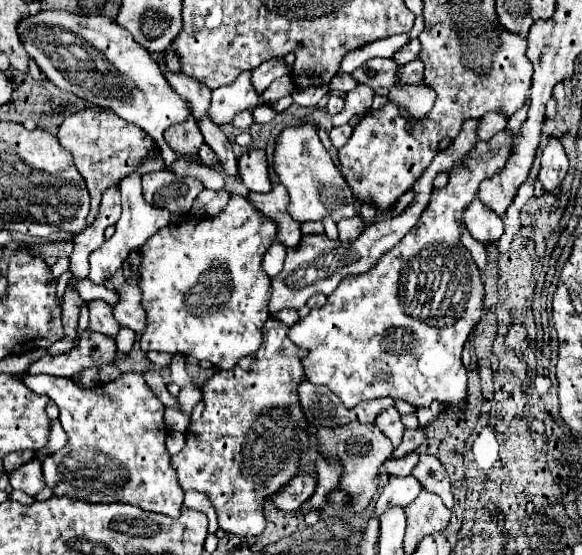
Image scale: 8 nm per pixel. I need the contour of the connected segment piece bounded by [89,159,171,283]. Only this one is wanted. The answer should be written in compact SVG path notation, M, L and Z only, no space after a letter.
M155 159L155 161L145 161L137 173L129 175L127 179L121 181L119 189L121 189L121 205L123 205L123 213L121 213L121 219L115 223L117 231L111 239L107 239L99 249L95 249L91 255L89 255L89 265L91 265L91 271L89 271L89 279L93 283L105 283L107 279L111 279L111 275L121 267L123 259L129 255L131 249L139 249L153 233L157 233L161 227L169 225L171 223L171 213L167 213L165 209L155 209L153 205L147 205L147 201L143 199L143 193L141 193L141 175L149 173L149 171L159 171L163 169L163 159Z

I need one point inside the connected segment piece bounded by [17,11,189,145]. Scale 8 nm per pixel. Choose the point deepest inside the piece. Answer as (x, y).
(91, 56)

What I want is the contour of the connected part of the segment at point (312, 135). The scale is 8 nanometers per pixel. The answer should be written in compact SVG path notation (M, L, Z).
M301 123L293 127L285 127L275 141L275 157L273 167L279 181L285 185L289 193L287 213L299 223L305 221L321 221L323 217L331 217L335 223L345 217L355 217L355 199L339 169L333 165L331 155L325 151L319 141L315 123Z

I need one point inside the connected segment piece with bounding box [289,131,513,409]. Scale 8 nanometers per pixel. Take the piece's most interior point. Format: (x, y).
(397, 331)

